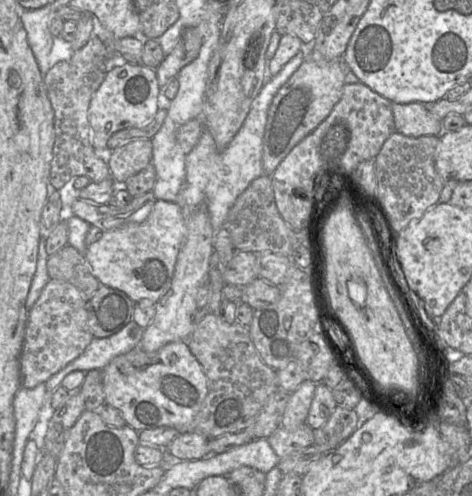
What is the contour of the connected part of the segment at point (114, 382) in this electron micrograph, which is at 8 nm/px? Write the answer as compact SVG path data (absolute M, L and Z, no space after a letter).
M186 341L170 342L151 353L137 347L112 359L101 374L105 403L120 410L127 425L138 432L161 426L172 427L179 434L192 431L192 422L208 393L207 377Z

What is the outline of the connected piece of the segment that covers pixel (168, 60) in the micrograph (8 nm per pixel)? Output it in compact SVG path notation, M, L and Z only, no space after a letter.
M197 27L185 28L174 49L165 56L156 69L159 88L165 92L165 87L179 71L191 63L199 54L202 45L202 35Z

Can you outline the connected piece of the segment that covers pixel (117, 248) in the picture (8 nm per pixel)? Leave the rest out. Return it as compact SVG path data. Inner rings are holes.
M157 200L147 218L115 230L91 226L85 258L101 285L124 292L135 303L156 303L170 288L178 253L186 238L184 211L174 202Z

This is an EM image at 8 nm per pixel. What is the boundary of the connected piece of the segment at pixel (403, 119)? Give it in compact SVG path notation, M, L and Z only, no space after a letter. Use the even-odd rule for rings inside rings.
M420 102L392 103L395 130L409 137L439 136L443 132L442 120L436 118Z

